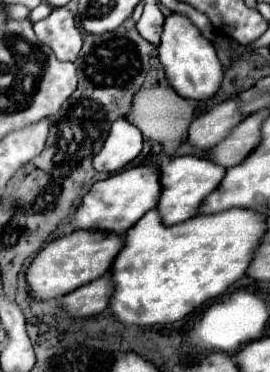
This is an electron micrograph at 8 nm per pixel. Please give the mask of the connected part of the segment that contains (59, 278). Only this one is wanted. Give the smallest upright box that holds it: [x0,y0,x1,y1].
[27,230,123,300]

